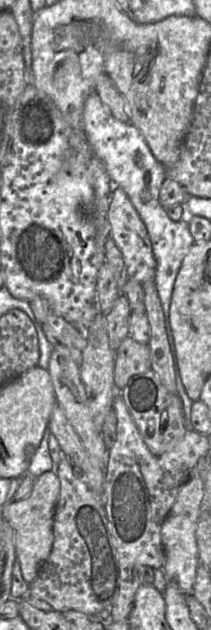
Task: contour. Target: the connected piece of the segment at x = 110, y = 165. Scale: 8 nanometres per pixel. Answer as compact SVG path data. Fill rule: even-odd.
M96 91L92 92L85 101L83 130L93 154L104 163L112 184L121 187L125 191L146 226L156 260L154 280L164 313L164 323L172 353L177 395L182 402L186 428L190 429L192 400L184 388L179 371L178 357L170 324L170 305L180 266L195 241L190 233L187 221L173 221L170 219L165 208L159 202L159 191L166 179L165 167L154 157L141 132L133 124L123 123L115 119L110 110L102 103ZM137 154L140 154L143 158L142 167L137 166L135 163Z

